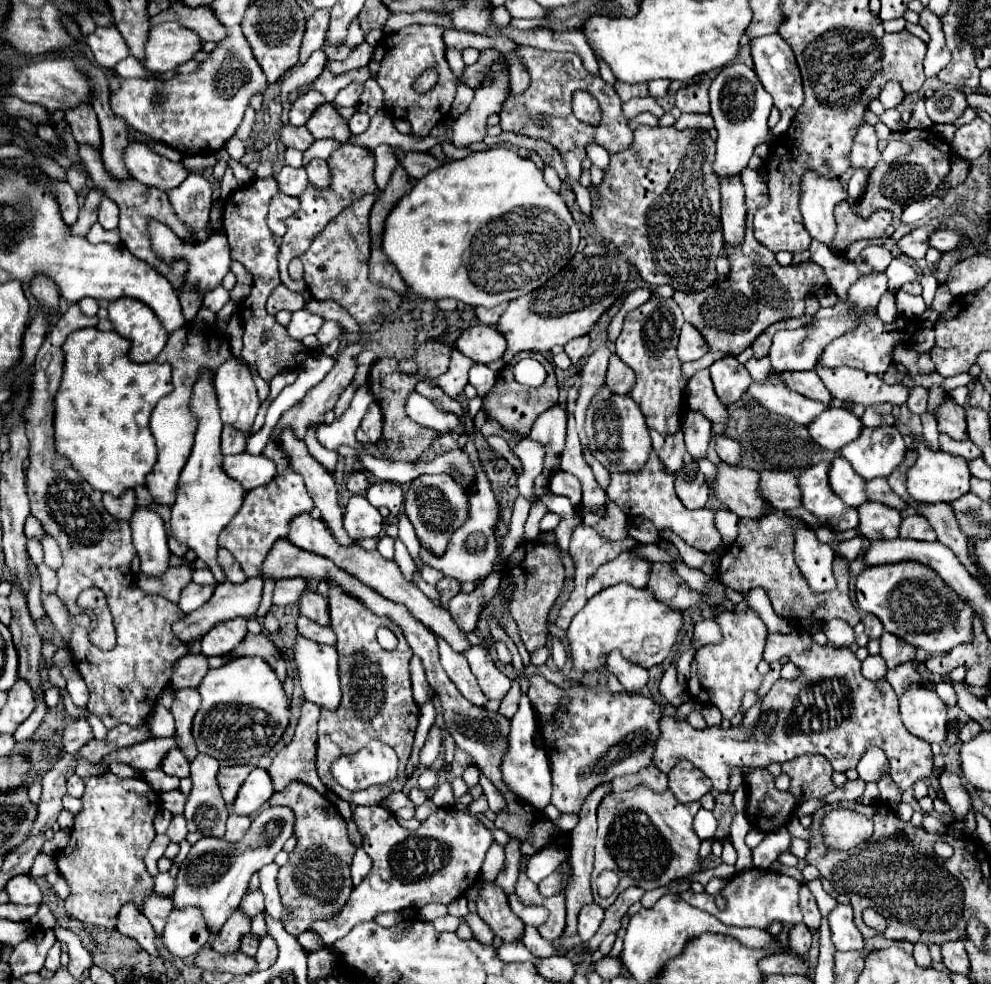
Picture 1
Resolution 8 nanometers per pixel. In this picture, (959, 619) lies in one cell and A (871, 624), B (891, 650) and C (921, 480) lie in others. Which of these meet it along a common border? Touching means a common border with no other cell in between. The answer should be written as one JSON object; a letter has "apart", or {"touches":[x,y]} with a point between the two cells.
{"A":{"touches":[877,618]},"B":{"touches":[901,638]},"C":"apart"}

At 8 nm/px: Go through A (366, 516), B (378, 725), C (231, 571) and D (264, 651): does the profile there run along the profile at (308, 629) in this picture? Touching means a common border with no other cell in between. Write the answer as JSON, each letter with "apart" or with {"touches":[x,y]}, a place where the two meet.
{"A":"apart","B":{"touches":[335,634]},"C":"apart","D":"apart"}

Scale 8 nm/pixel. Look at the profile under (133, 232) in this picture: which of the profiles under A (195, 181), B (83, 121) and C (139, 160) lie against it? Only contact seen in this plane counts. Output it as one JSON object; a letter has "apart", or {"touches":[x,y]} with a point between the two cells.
{"A":{"touches":[178,216]},"B":{"touches":[90,144]},"C":{"touches":[147,185]}}

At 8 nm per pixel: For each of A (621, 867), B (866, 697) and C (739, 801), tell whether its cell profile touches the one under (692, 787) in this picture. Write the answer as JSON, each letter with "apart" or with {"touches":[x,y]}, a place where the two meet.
{"A":{"touches":[677,799]},"B":{"touches":[696,767]},"C":"apart"}

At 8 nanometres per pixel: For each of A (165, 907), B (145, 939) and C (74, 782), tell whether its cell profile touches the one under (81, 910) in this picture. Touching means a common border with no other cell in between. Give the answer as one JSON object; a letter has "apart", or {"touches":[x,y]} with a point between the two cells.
{"A":{"touches":[144,897]},"B":{"touches":[122,906]},"C":{"touches":[84,787]}}

